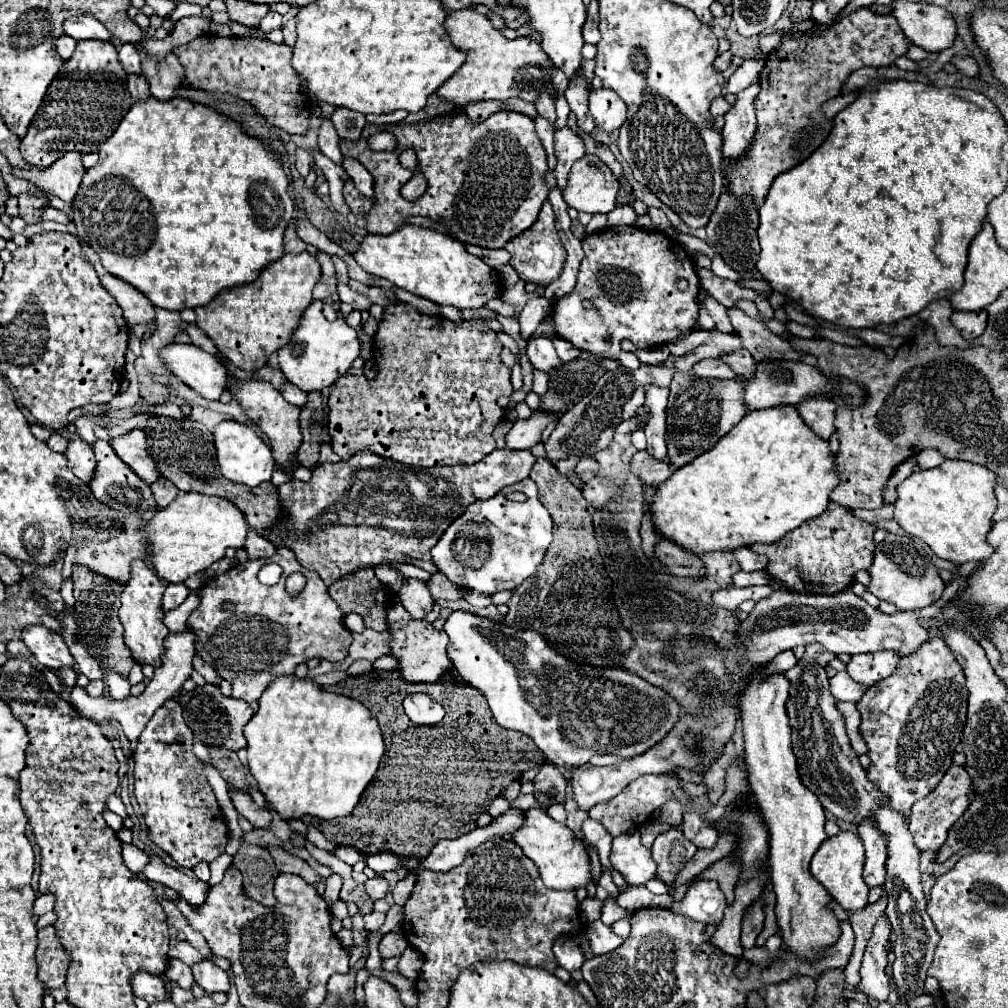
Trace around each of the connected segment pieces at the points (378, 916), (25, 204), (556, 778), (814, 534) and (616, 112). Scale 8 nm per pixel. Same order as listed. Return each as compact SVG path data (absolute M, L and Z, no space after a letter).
M370 912L370 914L364 914L362 916L364 918L364 922L366 922L366 930L370 930L370 932L374 932L374 930L378 930L382 924L384 924L384 920L386 920L386 914L384 912Z
M28 192L18 196L19 216L26 224L34 224L40 220L40 208L44 208L44 200L42 198L34 198Z
M544 762L540 766L540 770L534 778L534 788L536 788L534 796L546 806L550 806L554 802L562 802L566 796L566 780L560 774L560 770L550 762Z
M830 502L828 510L822 516L812 518L812 520L800 524L796 530L788 532L782 540L774 542L774 544L752 544L750 550L768 558L766 574L772 580L782 582L790 592L796 592L796 594L826 594L826 596L836 596L836 594L844 592L846 588L850 588L850 584L854 582L854 576L856 576L858 570L870 570L872 560L874 560L874 548L876 548L874 530L876 530L874 524L856 518L852 514L852 510L848 510L846 506Z
M608 88L590 92L590 112L594 116L596 128L610 134L618 130L626 120L626 104Z

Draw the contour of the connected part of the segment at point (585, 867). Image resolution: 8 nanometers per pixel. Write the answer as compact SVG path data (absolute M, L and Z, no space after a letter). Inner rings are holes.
M526 810L526 822L512 834L512 840L524 850L524 854L538 866L542 882L552 890L578 890L594 882L592 860L584 842L566 826L552 820L544 810Z

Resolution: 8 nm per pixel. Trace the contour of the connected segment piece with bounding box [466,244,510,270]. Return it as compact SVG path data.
M466 244L466 250L470 254L476 254L478 258L482 258L490 268L498 270L502 264L506 264L510 260L508 252L502 248L502 250L488 250L488 248L480 248L480 246L472 246L472 244Z

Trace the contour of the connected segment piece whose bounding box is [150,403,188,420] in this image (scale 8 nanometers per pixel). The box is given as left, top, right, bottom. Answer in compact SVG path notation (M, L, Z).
M168 403L163 405L157 405L152 407L150 410L150 413L157 416L168 416L180 420L188 419L181 411L181 408L174 404L174 403Z

